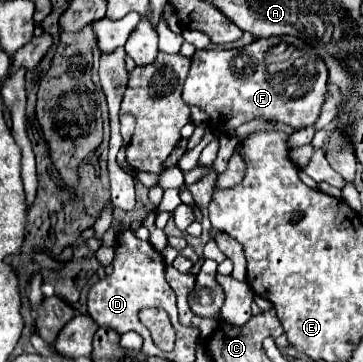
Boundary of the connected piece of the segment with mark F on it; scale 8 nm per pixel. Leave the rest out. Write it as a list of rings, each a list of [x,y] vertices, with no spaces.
[[[266,37],[242,49],[204,49],[192,57],[182,97],[210,115],[216,133],[234,131],[252,119],[280,121],[294,129],[312,125],[324,103],[328,69],[322,57],[298,37]]]

